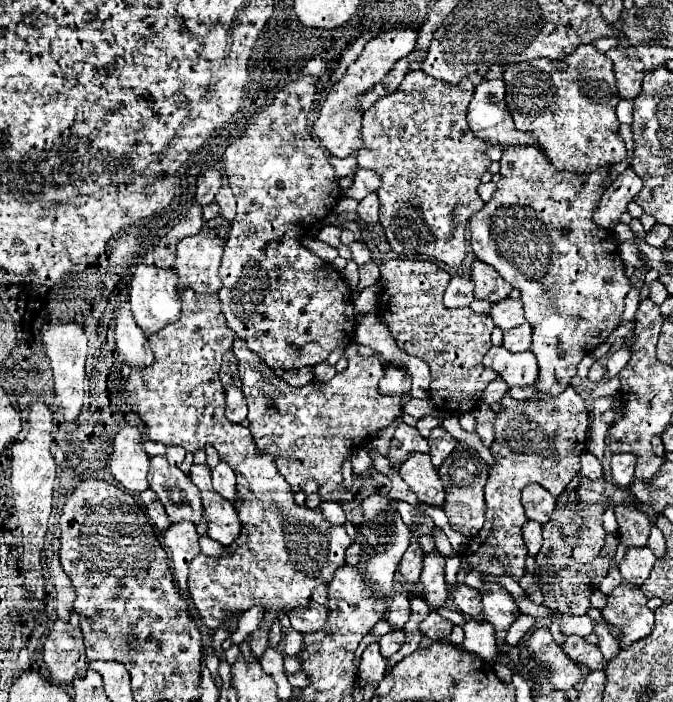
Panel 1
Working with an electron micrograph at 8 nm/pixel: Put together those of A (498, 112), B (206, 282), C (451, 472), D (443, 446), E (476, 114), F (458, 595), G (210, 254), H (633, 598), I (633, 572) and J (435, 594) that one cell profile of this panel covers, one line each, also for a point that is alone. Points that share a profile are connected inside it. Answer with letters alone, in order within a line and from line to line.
A E
B G
C
D
F
H
I
J

